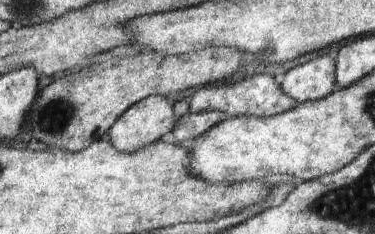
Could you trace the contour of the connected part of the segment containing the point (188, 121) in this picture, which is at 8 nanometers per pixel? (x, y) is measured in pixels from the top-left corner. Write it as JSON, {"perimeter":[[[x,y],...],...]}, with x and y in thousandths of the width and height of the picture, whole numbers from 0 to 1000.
{"perimeter":[[[587,474],[528,479],[528,487],[496,487],[480,513],[464,526],[464,581],[480,603],[517,598],[528,581],[544,581],[544,564],[555,564],[560,547],[571,547],[576,530],[597,521],[613,491]]]}

